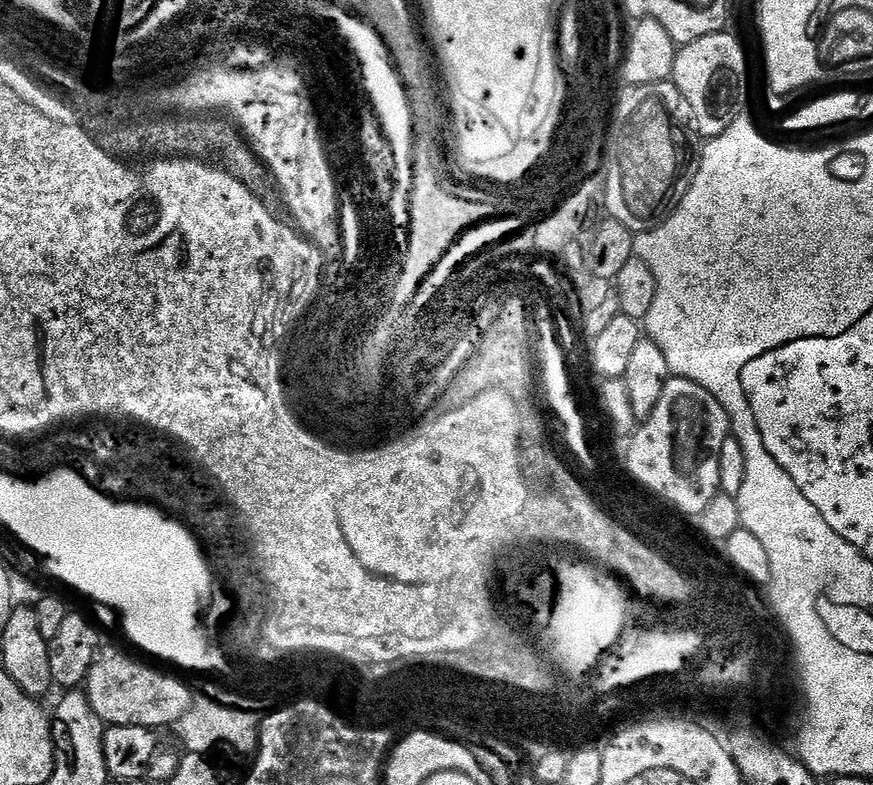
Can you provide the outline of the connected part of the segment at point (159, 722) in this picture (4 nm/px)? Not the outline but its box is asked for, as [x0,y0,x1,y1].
[86,652,194,730]

